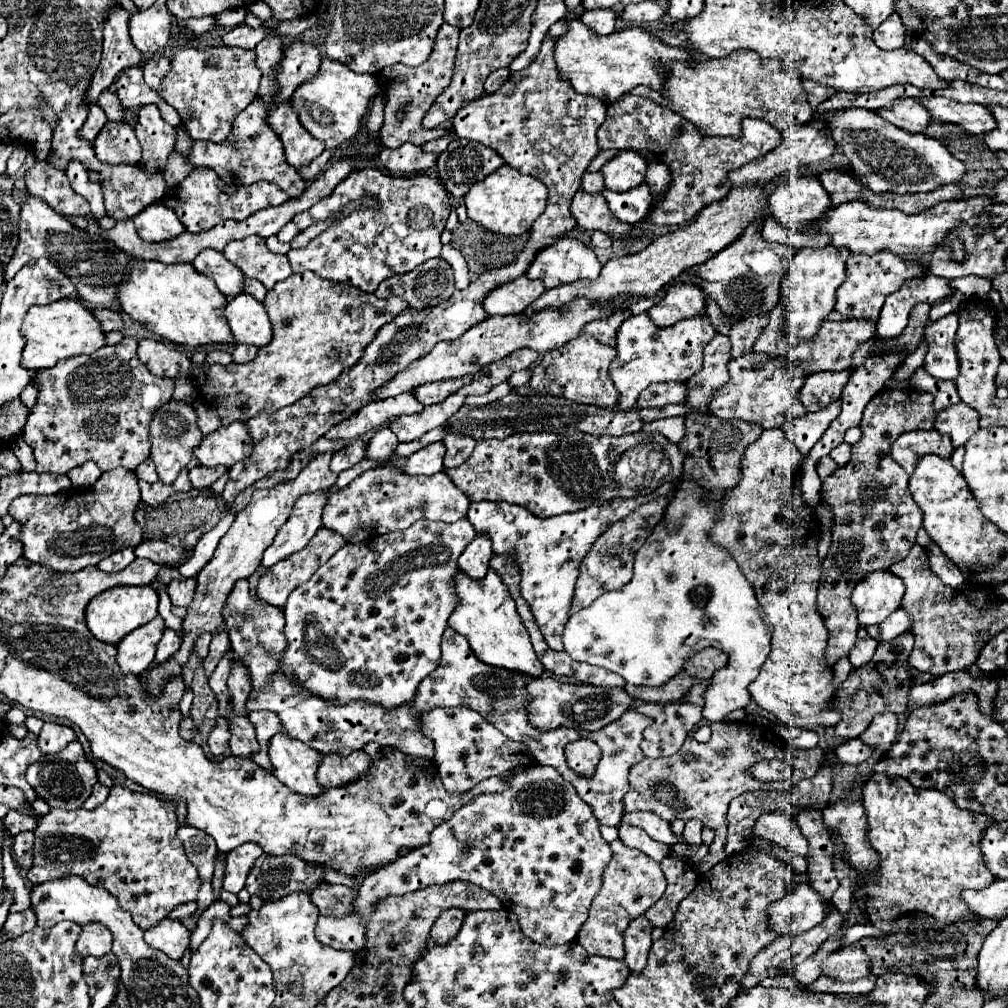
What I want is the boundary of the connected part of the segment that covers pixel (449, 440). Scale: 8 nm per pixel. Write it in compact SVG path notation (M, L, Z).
M447 434L443 438L447 454L445 454L445 468L453 468L453 466L461 466L473 452L475 448L475 438L471 436L463 436L463 434Z

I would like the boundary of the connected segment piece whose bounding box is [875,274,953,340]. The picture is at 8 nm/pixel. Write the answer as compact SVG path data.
M927 274L923 280L905 282L897 292L887 296L881 308L881 318L877 320L875 336L883 340L893 340L905 330L909 312L915 304L919 302L935 304L951 294L953 294L953 288L949 286L949 280L937 278L933 274Z

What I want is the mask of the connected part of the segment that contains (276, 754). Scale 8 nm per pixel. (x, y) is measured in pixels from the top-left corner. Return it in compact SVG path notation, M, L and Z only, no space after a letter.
M277 732L269 740L267 748L271 758L271 774L281 784L299 794L315 796L321 792L321 786L315 782L315 766L319 766L321 758L317 750L283 732Z

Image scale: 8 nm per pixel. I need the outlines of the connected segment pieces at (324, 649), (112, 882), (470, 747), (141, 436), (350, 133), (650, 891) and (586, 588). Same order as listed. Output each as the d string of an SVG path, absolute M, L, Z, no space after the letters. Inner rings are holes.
M461 518L459 522L453 522L453 524L419 520L411 528L401 530L401 532L383 534L379 538L369 538L367 542L359 542L359 544L345 544L339 552L335 552L329 558L327 564L323 564L313 574L311 580L303 582L289 596L289 600L283 608L283 612L285 612L285 636L287 636L289 644L287 644L283 662L281 662L281 670L287 676L291 676L297 684L301 684L309 692L313 692L315 696L323 696L331 702L351 702L351 700L363 698L363 700L377 702L385 708L395 708L395 706L411 702L411 698L417 690L417 684L439 666L437 660L441 656L441 634L447 628L447 618L451 616L451 610L455 608L455 592L451 588L451 582L453 582L453 574L457 574L457 570L459 570L457 558L465 550L467 542L471 542L471 536L475 536L475 528L471 526L471 522L467 522L467 518Z
M113 786L109 798L95 810L53 808L49 814L37 820L37 828L33 830L33 866L27 872L27 880L31 882L31 886L37 886L47 880L81 876L91 886L101 886L109 890L117 898L119 906L131 912L135 924L145 930L147 926L153 926L155 922L167 918L173 908L195 900L201 886L195 866L187 860L183 844L175 836L177 828L179 824L173 800L161 800L145 792L133 792L123 786Z
M439 708L421 718L423 732L435 742L435 764L449 794L465 794L481 780L497 776L517 766L519 762L531 762L531 754L519 742L509 740L505 734L495 730L479 712L471 708L447 710Z
M125 336L121 344L103 346L89 356L67 358L63 362L57 362L53 368L37 370L31 382L39 390L39 398L29 412L29 420L21 438L33 448L37 474L67 474L71 468L81 466L85 460L95 460L97 466L105 472L115 468L135 470L143 460L149 458L151 452L151 418L159 406L171 400L173 394L173 380L151 376L143 362L137 358L137 340L129 336Z
M323 58L319 72L315 78L303 82L291 96L289 104L297 112L299 122L307 132L311 132L315 138L325 142L325 148L337 148L343 142L351 140L357 130L363 114L367 112L369 100L379 94L379 86L375 76L371 74L357 74L347 64L341 64L337 60Z
M621 840L611 842L613 858L603 872L603 886L599 894L593 898L589 918L579 930L579 944L585 946L589 954L607 956L607 958L623 958L623 932L629 926L629 922L641 914L645 914L647 908L651 908L665 892L665 876L659 868L659 862L651 860L647 854L639 850L629 850L623 846Z
M661 496L649 504L639 506L635 512L627 514L627 518L615 522L613 526L607 528L607 532L603 532L599 536L599 540L595 542L595 546L589 550L585 562L581 562L581 574L579 574L579 582L575 588L575 598L571 604L571 614L579 612L581 608L589 606L595 598L599 598L601 594L609 592L609 590L617 590L621 586L625 586L631 580L633 574L633 558L635 552L643 546L643 542L647 540L647 536L651 534L651 530L657 526L657 522L661 520L669 496Z

